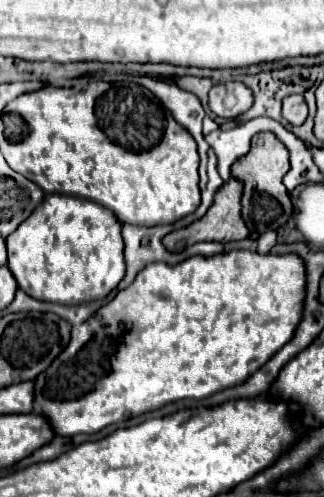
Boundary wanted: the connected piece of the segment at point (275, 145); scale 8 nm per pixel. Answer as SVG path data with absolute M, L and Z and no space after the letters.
M270 132L254 136L250 152L232 164L232 172L230 172L232 178L236 178L244 184L242 218L250 232L264 234L268 230L278 230L292 216L292 202L290 202L290 196L288 196L284 184L282 184L282 178L288 172L288 168L290 168L288 150Z

